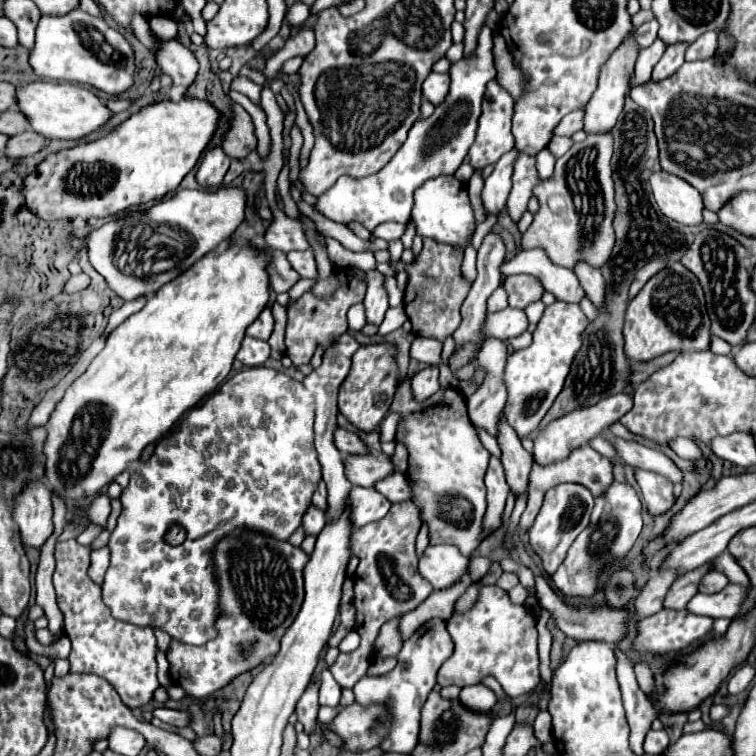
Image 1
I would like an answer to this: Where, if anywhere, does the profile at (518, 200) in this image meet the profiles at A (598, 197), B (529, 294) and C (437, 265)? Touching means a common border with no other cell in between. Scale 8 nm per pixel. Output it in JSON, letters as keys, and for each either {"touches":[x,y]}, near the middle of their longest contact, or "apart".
{"A":{"touches":[534,187]},"B":"apart","C":"apart"}

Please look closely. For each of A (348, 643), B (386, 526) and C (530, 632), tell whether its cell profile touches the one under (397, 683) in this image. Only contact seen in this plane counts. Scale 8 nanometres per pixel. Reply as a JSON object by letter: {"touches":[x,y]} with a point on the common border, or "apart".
{"A":"apart","B":{"touches":[358,680]},"C":{"touches":[452,651]}}

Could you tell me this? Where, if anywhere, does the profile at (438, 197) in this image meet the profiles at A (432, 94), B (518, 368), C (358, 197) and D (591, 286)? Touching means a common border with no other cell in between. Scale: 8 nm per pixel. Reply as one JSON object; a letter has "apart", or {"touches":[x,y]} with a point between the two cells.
{"A":"apart","B":"apart","C":{"touches":[420,186]},"D":"apart"}

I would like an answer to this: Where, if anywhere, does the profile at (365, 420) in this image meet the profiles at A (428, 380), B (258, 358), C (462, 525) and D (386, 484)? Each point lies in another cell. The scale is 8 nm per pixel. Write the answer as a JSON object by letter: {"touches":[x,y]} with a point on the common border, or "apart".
{"A":"apart","B":"apart","C":{"touches":[392,397]},"D":"apart"}

